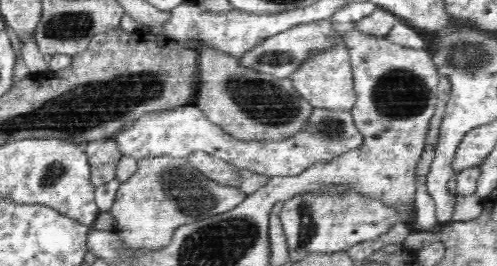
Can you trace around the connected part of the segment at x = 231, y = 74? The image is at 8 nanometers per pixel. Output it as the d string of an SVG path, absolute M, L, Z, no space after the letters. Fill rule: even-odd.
M209 50L197 51L201 59L201 93L195 105L212 123L217 124L226 134L238 140L248 139L286 139L298 134L310 118L313 106L301 94L290 78L276 78L274 75L258 72L241 66L236 57L226 53L211 53Z

